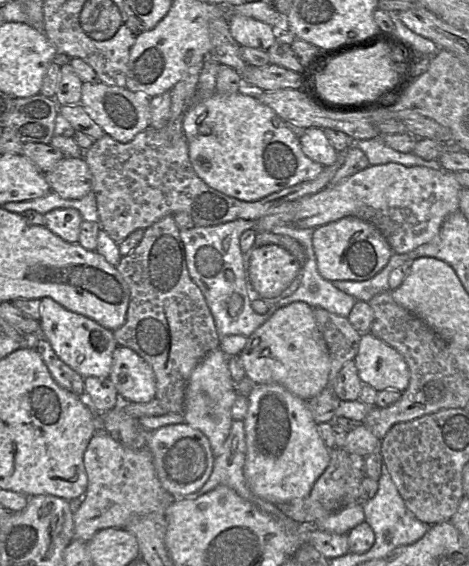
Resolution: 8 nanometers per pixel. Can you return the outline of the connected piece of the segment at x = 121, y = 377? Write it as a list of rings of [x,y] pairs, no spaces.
[[[124,346],[116,347],[108,377],[123,402],[147,403],[155,398],[154,372],[132,349]]]

